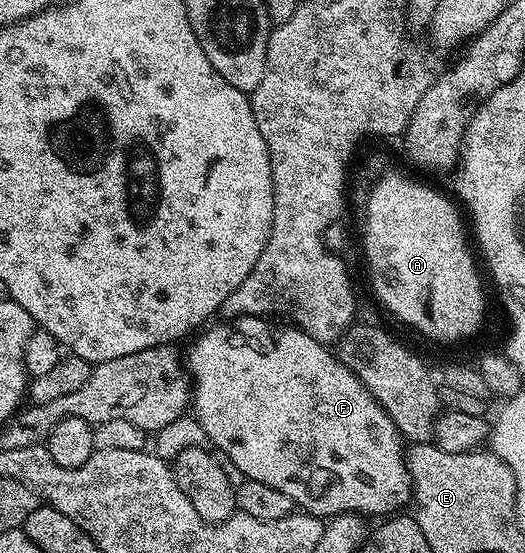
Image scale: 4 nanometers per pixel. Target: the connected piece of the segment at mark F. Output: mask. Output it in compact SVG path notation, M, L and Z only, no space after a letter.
M238 316L224 323L228 324L213 323L211 326L205 327L195 337L197 340L193 342L188 356L186 352L186 372L192 383L190 404L194 409L194 417L201 424L211 445L214 444L221 448L228 455L229 461L227 460L227 463L233 469L236 467L244 480L266 482L266 486L274 486L274 490L282 490L282 494L287 494L297 509L321 518L331 518L341 514L359 514L365 518L371 518L371 516L384 518L403 509L400 507L411 501L412 479L408 473L408 466L404 462L406 444L400 431L394 426L394 422L388 417L383 406L372 397L370 390L366 390L366 386L362 386L360 379L342 363L340 357L329 345L319 344L301 328L295 326L279 328L276 325L279 323L269 322L258 316Z

